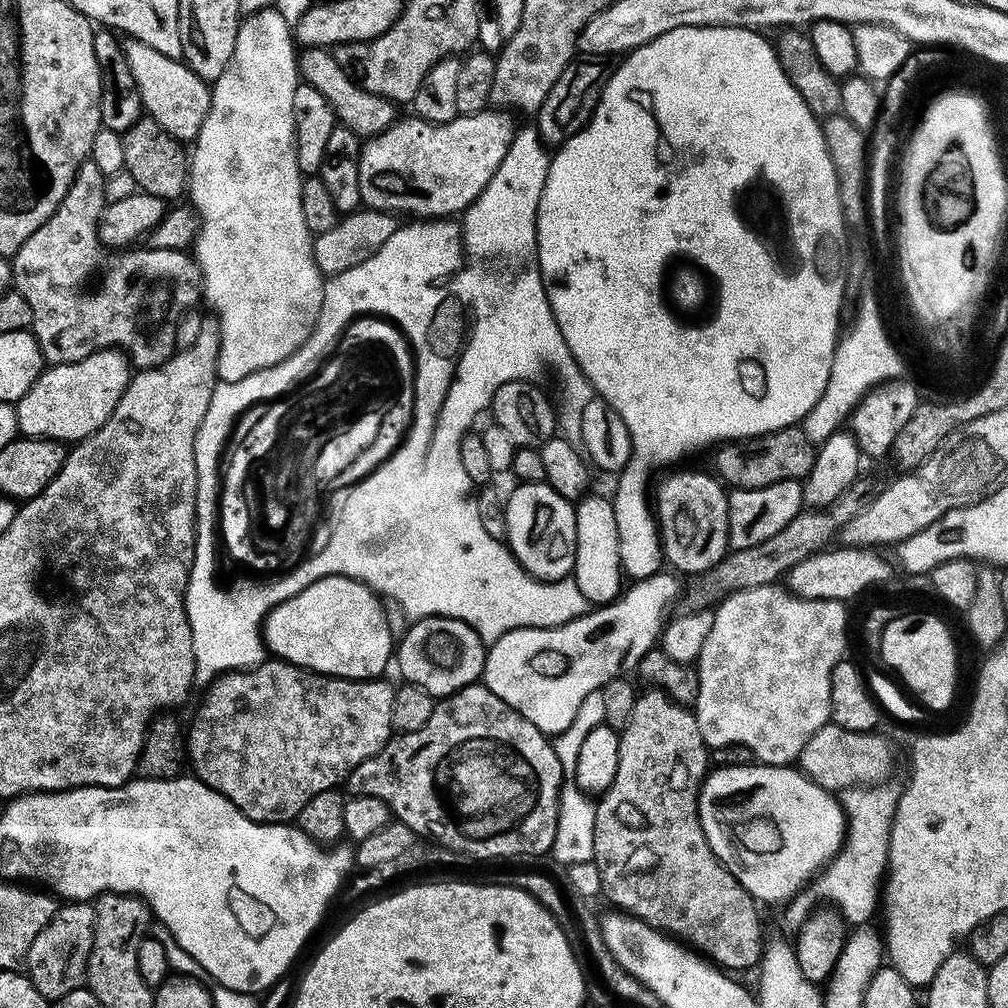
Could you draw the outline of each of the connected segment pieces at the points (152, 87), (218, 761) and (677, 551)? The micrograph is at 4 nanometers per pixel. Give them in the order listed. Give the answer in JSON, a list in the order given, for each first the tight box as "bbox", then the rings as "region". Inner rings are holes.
[{"bbox":[122,39,212,141],"region":[[[125,39],[122,47],[130,66],[130,74],[134,74],[140,103],[146,115],[158,122],[158,126],[162,126],[162,130],[166,130],[166,134],[175,140],[195,141],[210,110],[212,93],[209,81],[198,78],[198,74],[194,74],[194,70],[183,59],[166,58],[166,54],[158,54],[158,50],[146,46],[146,42],[141,40]]]},{"bbox":[186,658,396,824],"region":[[[275,658],[265,659],[254,668],[245,668],[239,672],[225,671],[217,675],[212,683],[207,685],[204,701],[200,704],[200,709],[196,712],[196,717],[192,720],[192,725],[186,728],[186,760],[196,779],[201,780],[206,786],[210,786],[218,794],[222,794],[246,818],[250,818],[259,824],[286,824],[295,821],[296,815],[314,798],[314,794],[322,794],[322,790],[330,790],[343,785],[348,779],[348,775],[366,758],[378,754],[382,746],[392,739],[394,733],[390,722],[390,710],[394,703],[396,688],[387,684],[387,679],[377,678],[374,680],[344,680],[341,676],[324,676],[320,672],[310,672],[306,668],[300,668],[296,664],[288,664],[285,660]]]},{"bbox":[654,472,730,574],"region":[[[676,472],[673,476],[666,477],[657,488],[656,485],[654,488],[654,515],[660,530],[660,546],[664,549],[664,559],[669,565],[671,563],[673,564],[671,567],[677,573],[697,572],[697,574],[703,574],[709,572],[719,560],[724,559],[728,555],[730,551],[730,545],[728,543],[728,492],[726,491],[725,485],[715,475],[709,474],[707,476],[704,472]]]}]

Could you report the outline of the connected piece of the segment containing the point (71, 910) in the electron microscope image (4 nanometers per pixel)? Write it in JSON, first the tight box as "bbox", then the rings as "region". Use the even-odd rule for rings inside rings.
{"bbox":[26,902,96,1002],"region":[[[64,902],[57,907],[54,918],[50,918],[50,922],[38,930],[38,938],[30,942],[26,975],[34,990],[38,990],[38,994],[42,994],[49,1002],[62,999],[85,983],[95,925],[96,909],[91,903]]]}

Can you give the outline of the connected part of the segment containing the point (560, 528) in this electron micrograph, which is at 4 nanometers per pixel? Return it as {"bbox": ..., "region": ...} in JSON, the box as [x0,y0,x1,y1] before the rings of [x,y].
{"bbox":[504,482,576,580],"region":[[[546,482],[515,485],[510,496],[505,499],[504,517],[506,518],[506,542],[513,556],[523,566],[524,571],[539,580],[565,579],[574,568],[576,546],[576,511],[575,505],[553,490]]]}

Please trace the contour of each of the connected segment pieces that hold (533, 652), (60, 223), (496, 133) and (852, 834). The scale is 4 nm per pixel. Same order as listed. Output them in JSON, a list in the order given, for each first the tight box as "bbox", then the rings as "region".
[{"bbox":[482,570,682,738],"region":[[[661,570],[655,572],[650,578],[645,580],[637,580],[629,583],[627,587],[621,591],[616,599],[608,604],[593,607],[591,610],[584,613],[583,616],[574,618],[570,622],[566,622],[562,626],[554,626],[553,628],[519,628],[518,630],[510,630],[502,638],[498,638],[487,649],[484,658],[484,675],[482,683],[487,686],[494,694],[498,694],[498,698],[502,698],[502,702],[506,702],[506,706],[513,708],[518,714],[522,714],[522,718],[526,718],[534,726],[538,726],[538,730],[543,732],[549,738],[555,738],[561,732],[566,731],[574,722],[575,716],[578,714],[579,707],[582,706],[583,700],[591,691],[598,691],[604,687],[606,682],[617,679],[621,675],[623,668],[628,670],[635,669],[636,664],[650,651],[651,648],[657,647],[658,641],[663,633],[664,625],[669,619],[670,613],[668,611],[672,608],[672,603],[679,601],[682,596],[680,592],[680,584],[675,580],[677,577],[671,571]]]},{"bbox":[11,158,202,370],"region":[[[91,158],[81,164],[80,169],[76,171],[74,182],[70,186],[70,190],[66,192],[66,198],[62,198],[62,202],[58,206],[58,210],[54,210],[54,214],[46,222],[42,222],[42,226],[38,226],[38,230],[34,230],[34,234],[30,234],[30,238],[26,238],[26,242],[22,242],[22,246],[16,251],[16,255],[11,257],[12,266],[12,284],[15,291],[22,294],[22,298],[26,298],[26,302],[30,302],[30,314],[32,315],[31,333],[36,337],[40,352],[44,356],[45,361],[49,365],[54,364],[73,364],[74,362],[82,362],[86,358],[90,358],[90,354],[101,352],[104,348],[115,348],[122,350],[124,355],[128,357],[131,367],[136,370],[146,368],[156,368],[159,364],[165,364],[172,357],[172,353],[177,351],[175,346],[175,332],[178,330],[179,322],[183,318],[185,312],[193,311],[202,300],[202,281],[200,278],[200,267],[197,266],[195,259],[187,251],[179,248],[149,248],[140,246],[137,252],[134,250],[125,251],[112,265],[108,268],[108,273],[100,280],[100,285],[93,292],[84,292],[84,283],[92,276],[92,271],[100,264],[100,251],[102,245],[100,242],[100,234],[98,225],[100,223],[100,215],[104,213],[106,201],[104,199],[104,182],[105,177],[101,176],[98,166],[94,166]]]},{"bbox":[358,110,518,218],"region":[[[485,110],[483,112],[476,112],[472,116],[455,116],[453,120],[445,124],[432,124],[429,120],[419,118],[411,118],[412,120],[397,119],[385,132],[379,132],[377,136],[363,141],[360,150],[360,161],[358,162],[361,201],[367,207],[377,208],[380,212],[399,214],[401,217],[403,217],[402,215],[408,216],[404,218],[452,218],[457,214],[464,213],[480,197],[482,190],[486,190],[486,186],[490,182],[490,178],[494,178],[498,166],[502,166],[502,158],[506,158],[506,154],[510,150],[512,138],[516,135],[518,128],[517,125],[512,125],[512,120],[508,116],[511,115],[504,110]]]},{"bbox":[818,783,898,926],"region":[[[882,783],[844,789],[842,805],[847,820],[846,839],[840,852],[828,861],[818,876],[821,894],[852,926],[869,923],[871,916],[878,912],[878,901],[888,870],[888,843],[898,799],[897,789],[888,787],[887,783]]]}]

